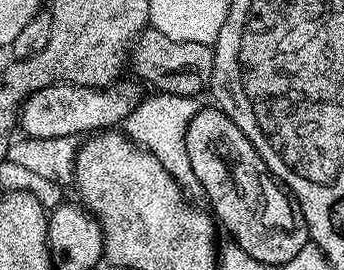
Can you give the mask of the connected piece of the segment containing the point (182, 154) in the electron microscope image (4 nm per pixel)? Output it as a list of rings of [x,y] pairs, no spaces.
[[[152,93],[152,96],[141,98],[139,105],[131,111],[122,124],[123,134],[133,143],[145,147],[162,165],[180,182],[185,192],[197,190],[198,184],[194,177],[194,169],[190,166],[190,153],[186,151],[186,129],[202,103],[194,95],[165,95]]]

